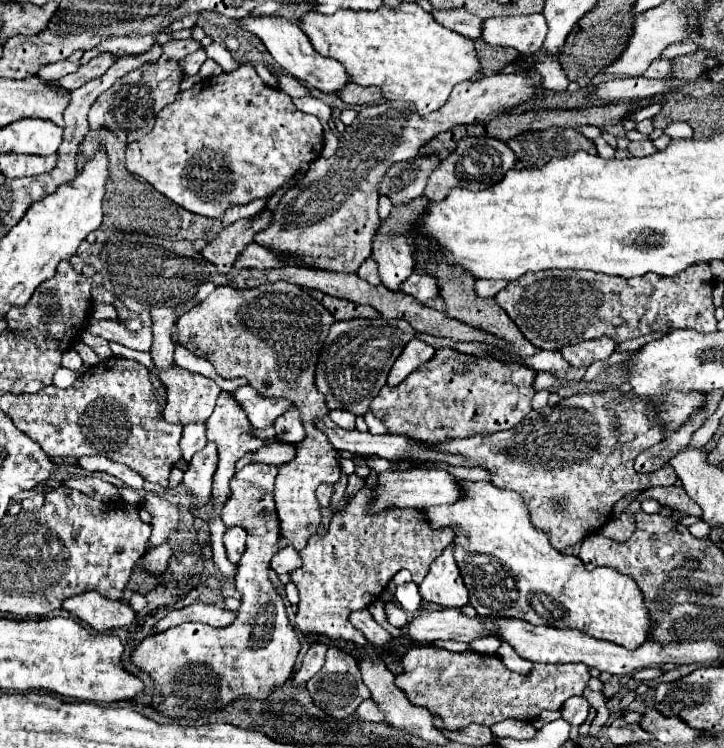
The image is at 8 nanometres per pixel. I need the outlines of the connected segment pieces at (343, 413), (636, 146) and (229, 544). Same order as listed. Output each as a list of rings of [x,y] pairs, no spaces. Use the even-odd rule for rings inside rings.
[[[331,410],[331,412],[329,412],[329,418],[331,418],[337,426],[341,426],[341,428],[345,428],[345,430],[353,430],[353,428],[355,428],[355,414],[351,414],[351,412],[347,412],[347,410]]]
[[[631,142],[629,144],[629,152],[633,156],[651,156],[653,152],[657,152],[657,148],[653,146],[653,142]]]
[[[239,526],[235,528],[229,528],[223,536],[223,542],[225,542],[225,548],[227,548],[227,556],[233,564],[239,562],[239,558],[243,556],[245,552],[245,538],[247,538],[247,532]]]

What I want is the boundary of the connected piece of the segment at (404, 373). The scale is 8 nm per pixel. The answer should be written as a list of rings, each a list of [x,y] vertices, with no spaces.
[[[419,338],[409,340],[409,344],[403,348],[399,360],[395,360],[395,364],[393,364],[391,372],[389,372],[387,384],[393,386],[393,384],[403,382],[419,364],[431,360],[431,354],[435,354],[435,348],[431,348],[423,340],[419,340]]]

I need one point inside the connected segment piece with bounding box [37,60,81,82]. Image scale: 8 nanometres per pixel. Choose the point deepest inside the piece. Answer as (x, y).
(55, 71)

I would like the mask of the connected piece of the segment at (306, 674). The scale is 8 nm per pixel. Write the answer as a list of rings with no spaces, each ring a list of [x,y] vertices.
[[[313,644],[313,646],[307,650],[301,668],[295,672],[295,684],[307,682],[313,674],[317,674],[317,672],[321,670],[323,660],[325,660],[325,652],[327,652],[327,646],[325,646],[325,644]]]

